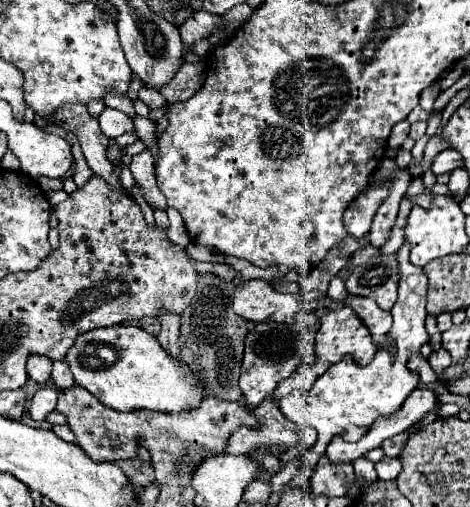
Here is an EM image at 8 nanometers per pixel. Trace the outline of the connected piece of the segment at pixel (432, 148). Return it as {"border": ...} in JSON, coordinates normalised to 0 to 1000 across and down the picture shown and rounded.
{"border":[[[923,266],[923,270],[911,278],[906,294],[902,294],[902,314],[915,318],[915,314],[923,314],[936,298],[945,298],[945,282],[936,282],[936,270]]]}

